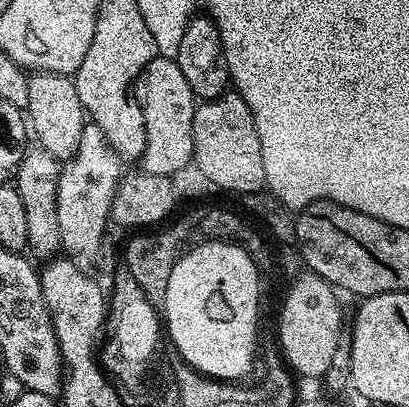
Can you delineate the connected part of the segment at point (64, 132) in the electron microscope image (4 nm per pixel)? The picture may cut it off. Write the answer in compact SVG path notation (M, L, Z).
M33 72L28 75L28 79L24 113L31 127L31 134L37 137L36 145L48 152L52 158L58 160L72 158L79 148L82 128L87 124L87 115L85 109L81 107L79 92L75 88L73 78L67 74Z

